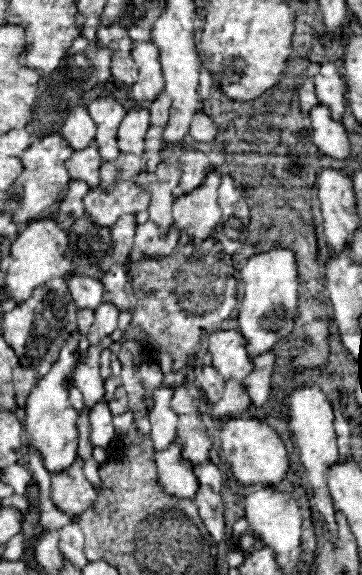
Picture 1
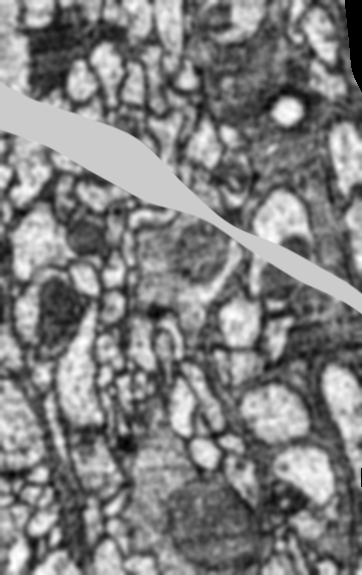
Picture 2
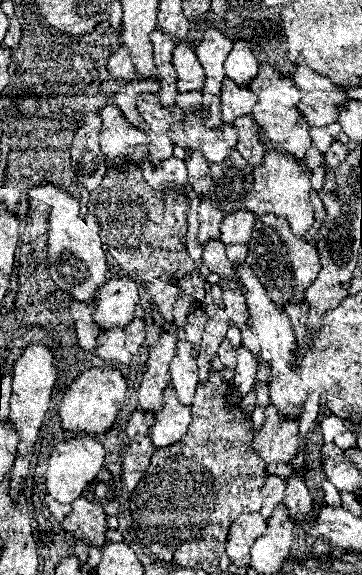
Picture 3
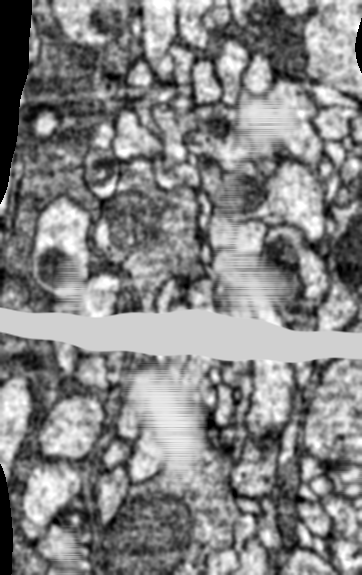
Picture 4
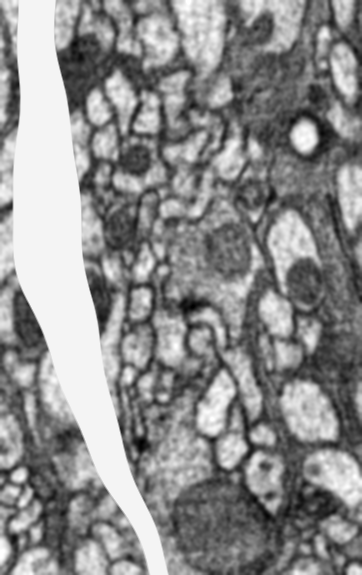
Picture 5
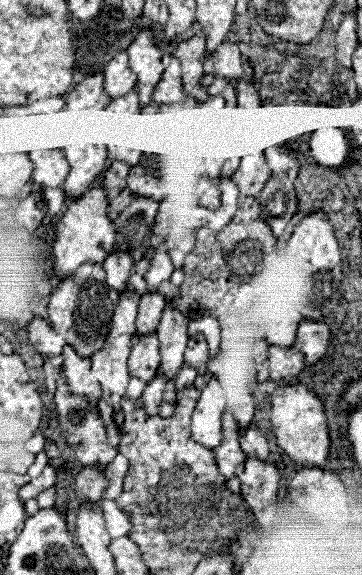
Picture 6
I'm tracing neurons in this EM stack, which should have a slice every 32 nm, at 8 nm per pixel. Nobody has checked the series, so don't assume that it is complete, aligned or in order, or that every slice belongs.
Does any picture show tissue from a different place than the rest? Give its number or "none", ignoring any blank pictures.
none

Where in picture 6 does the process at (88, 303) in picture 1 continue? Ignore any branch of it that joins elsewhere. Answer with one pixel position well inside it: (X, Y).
(118, 265)

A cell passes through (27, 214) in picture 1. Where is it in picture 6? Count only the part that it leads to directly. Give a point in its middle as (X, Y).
(86, 148)

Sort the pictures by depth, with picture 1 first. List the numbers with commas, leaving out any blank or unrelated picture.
1, 3, 4, 2, 5, 6

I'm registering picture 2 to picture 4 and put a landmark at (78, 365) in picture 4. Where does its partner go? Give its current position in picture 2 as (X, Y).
(260, 360)

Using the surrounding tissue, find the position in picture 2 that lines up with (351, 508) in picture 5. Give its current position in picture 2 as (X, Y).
(320, 503)

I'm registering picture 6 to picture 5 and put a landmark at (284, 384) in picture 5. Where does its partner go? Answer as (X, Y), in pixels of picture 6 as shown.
(275, 395)

